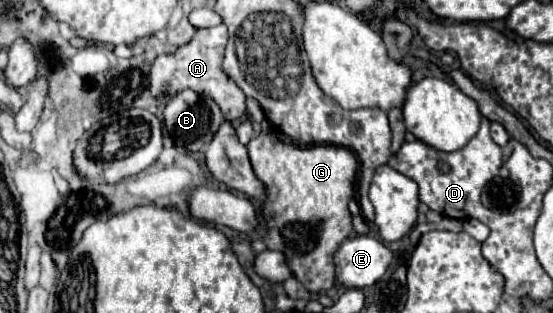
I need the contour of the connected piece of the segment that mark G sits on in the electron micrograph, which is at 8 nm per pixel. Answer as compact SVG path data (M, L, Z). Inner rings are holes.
M268 131L250 139L246 147L252 169L266 187L262 203L266 233L262 241L268 249L286 255L290 271L310 293L330 291L334 287L332 255L352 233L348 201L354 193L354 177L358 169L354 153L334 145L300 149L270 137Z

